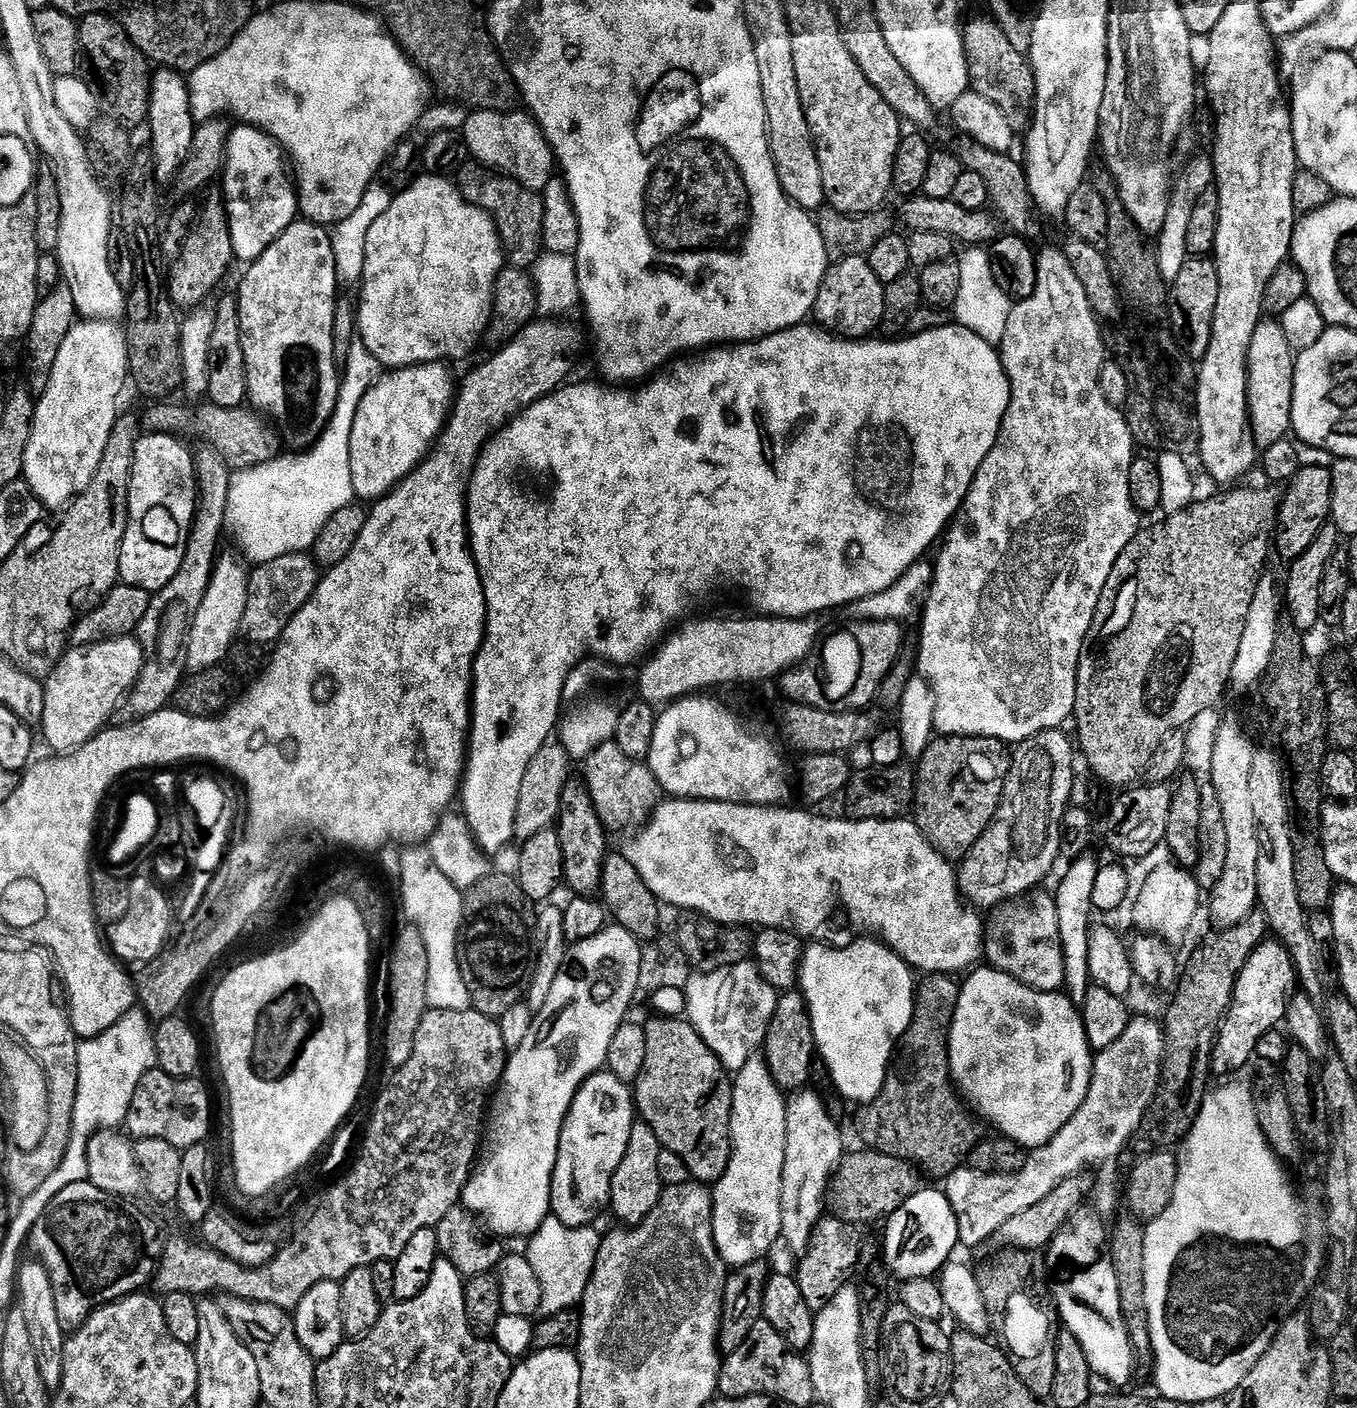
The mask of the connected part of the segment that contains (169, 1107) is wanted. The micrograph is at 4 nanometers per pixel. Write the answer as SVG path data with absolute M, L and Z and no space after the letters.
M159 1070L147 1071L136 1080L132 1089L133 1098L129 1104L126 1129L132 1136L140 1140L165 1140L172 1148L183 1150L192 1148L195 1144L204 1144L207 1141L208 1131L212 1128L212 1116L208 1113L208 1096L200 1092L195 1096L196 1088L188 1078L167 1076Z

